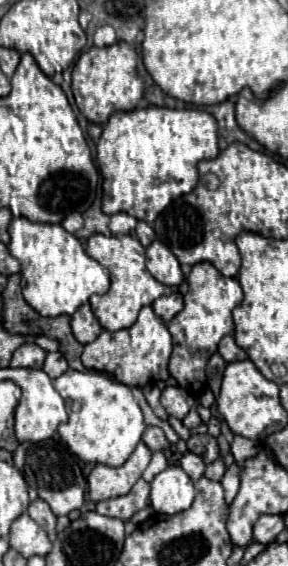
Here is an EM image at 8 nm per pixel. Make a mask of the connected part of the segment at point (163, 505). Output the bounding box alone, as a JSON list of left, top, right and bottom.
[150,465,194,515]

